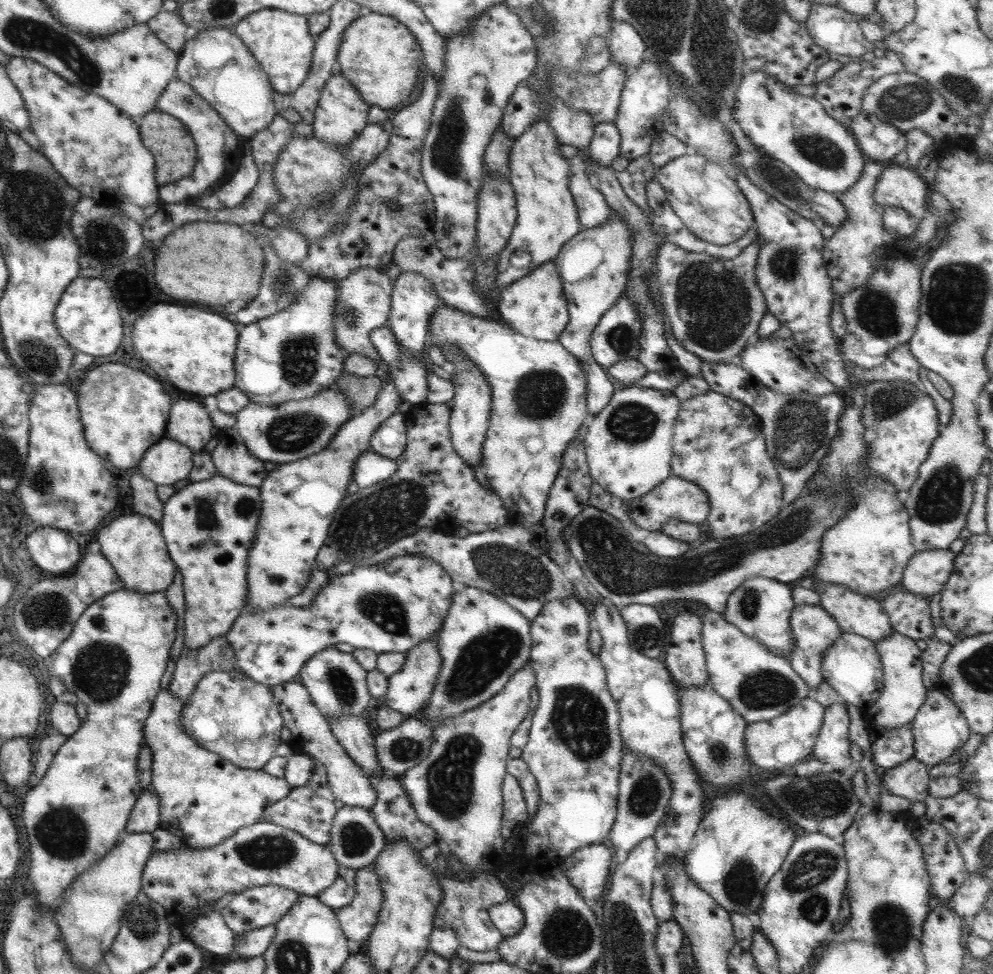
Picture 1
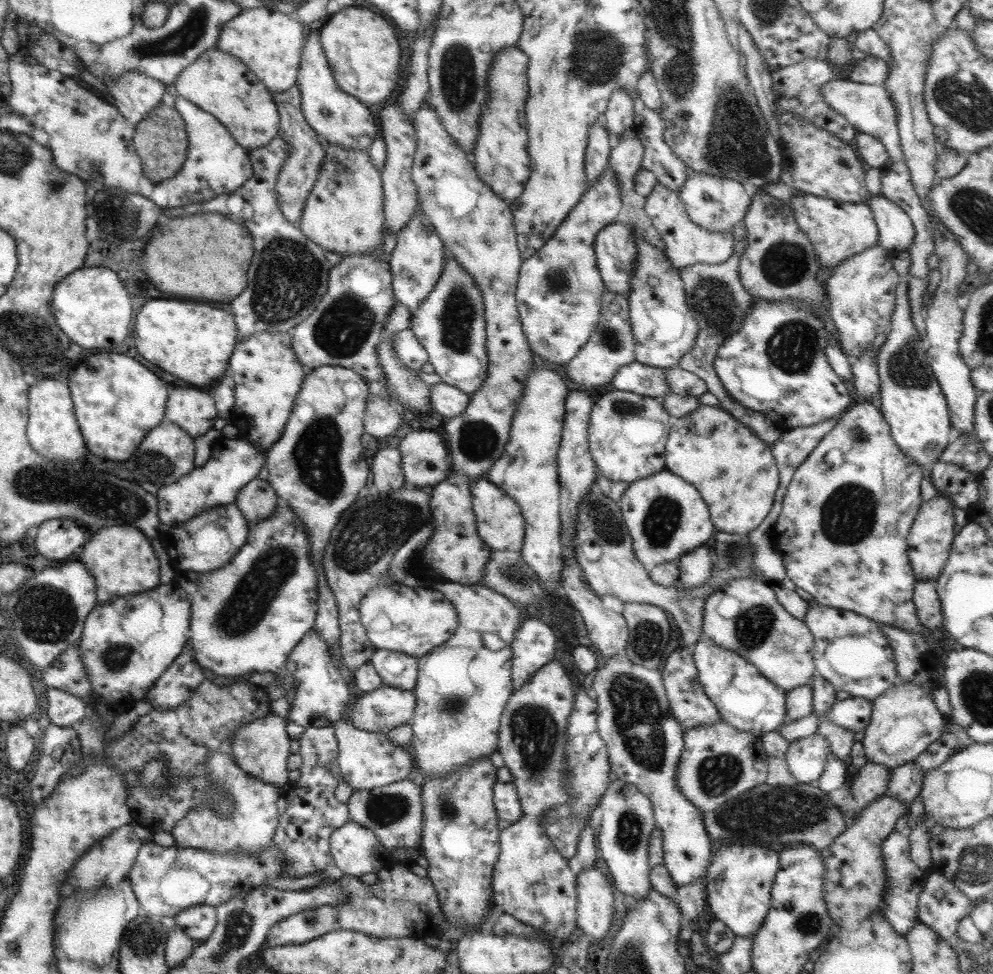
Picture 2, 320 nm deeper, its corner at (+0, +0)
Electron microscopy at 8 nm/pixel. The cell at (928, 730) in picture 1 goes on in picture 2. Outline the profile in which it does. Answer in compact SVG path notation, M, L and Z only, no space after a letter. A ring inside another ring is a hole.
M911 762L893 768L885 794L893 794L905 804L910 804L923 790L924 775L923 770Z

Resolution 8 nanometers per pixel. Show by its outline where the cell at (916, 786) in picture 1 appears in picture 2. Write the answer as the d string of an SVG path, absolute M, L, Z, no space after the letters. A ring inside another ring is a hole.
M883 794L865 806L856 815L852 826L844 830L828 848L819 850L826 874L823 878L824 901L834 924L856 930L860 923L883 906L885 894L885 866L880 854L882 841L895 830L896 820L909 815L909 804L905 804L893 794Z

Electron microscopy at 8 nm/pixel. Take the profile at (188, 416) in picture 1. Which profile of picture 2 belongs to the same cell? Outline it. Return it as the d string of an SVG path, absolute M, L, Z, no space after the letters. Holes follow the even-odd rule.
M194 388L172 390L165 404L165 419L183 428L195 439L205 432L213 432L218 419L214 399Z

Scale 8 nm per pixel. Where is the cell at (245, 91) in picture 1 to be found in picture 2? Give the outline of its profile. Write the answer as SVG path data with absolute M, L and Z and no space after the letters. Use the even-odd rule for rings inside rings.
M220 49L208 50L187 66L174 82L177 94L216 117L247 152L270 145L277 137L279 114L271 93L264 83L235 56Z

